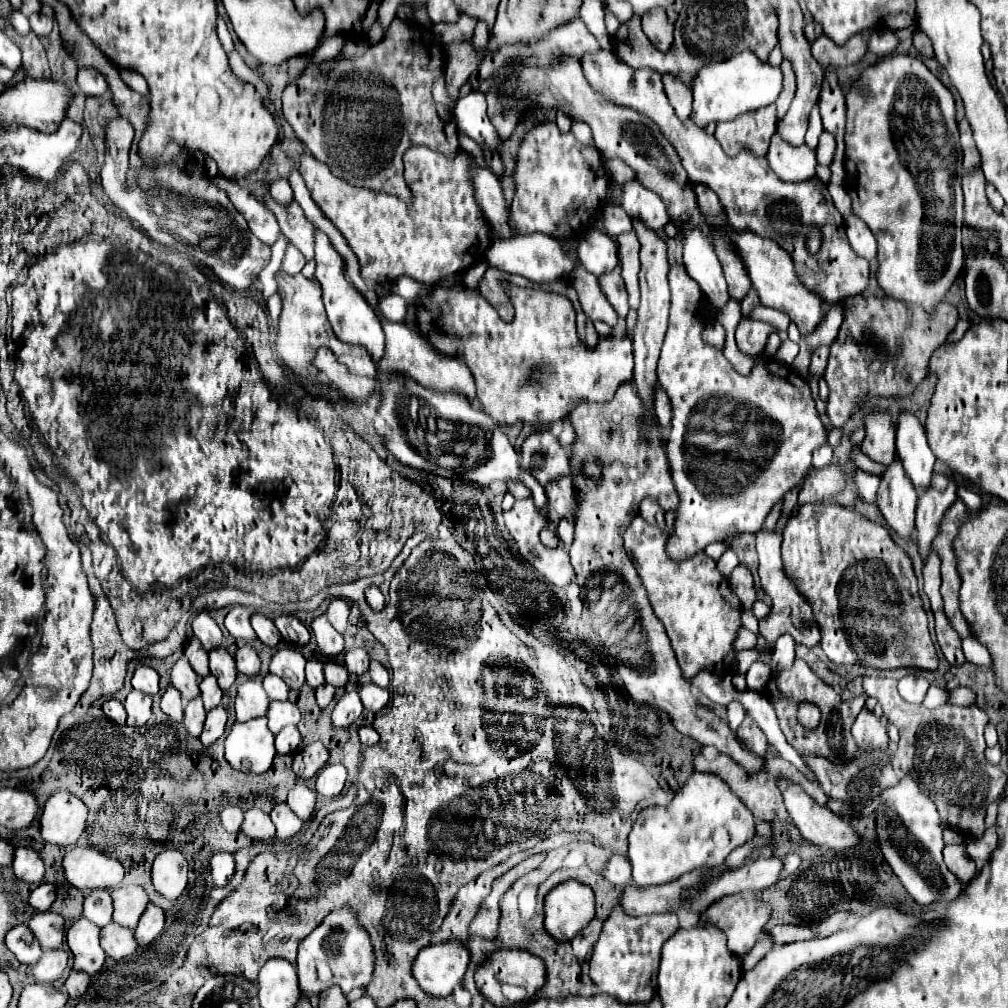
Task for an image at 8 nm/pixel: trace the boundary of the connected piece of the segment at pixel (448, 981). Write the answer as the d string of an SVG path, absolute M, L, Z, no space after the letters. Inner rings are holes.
M451 938L425 946L413 962L413 976L425 992L449 996L463 982L469 962L469 948L461 940Z

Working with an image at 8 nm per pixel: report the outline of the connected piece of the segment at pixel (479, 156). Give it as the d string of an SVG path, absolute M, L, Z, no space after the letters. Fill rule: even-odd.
M458 131L458 142L459 148L467 153L472 154L479 166L489 168L488 164L483 158L483 150L480 145L461 131Z

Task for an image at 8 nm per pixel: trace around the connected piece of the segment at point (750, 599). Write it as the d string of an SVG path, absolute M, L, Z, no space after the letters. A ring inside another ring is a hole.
M739 564L731 576L729 576L729 582L733 586L733 592L739 596L739 600L743 602L745 608L751 608L751 604L755 602L755 584L753 584L753 576L751 572L747 570L745 564Z

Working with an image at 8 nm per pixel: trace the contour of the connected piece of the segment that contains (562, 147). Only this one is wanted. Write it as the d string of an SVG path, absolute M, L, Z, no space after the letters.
M539 122L525 132L517 148L515 170L513 170L515 196L509 210L511 236L543 232L559 240L573 240L581 236L595 222L603 202L615 194L625 212L643 222L651 230L661 230L669 222L663 200L647 190L637 178L615 184L607 172L603 154L591 144L583 146L577 142L573 132L561 132L555 122Z

